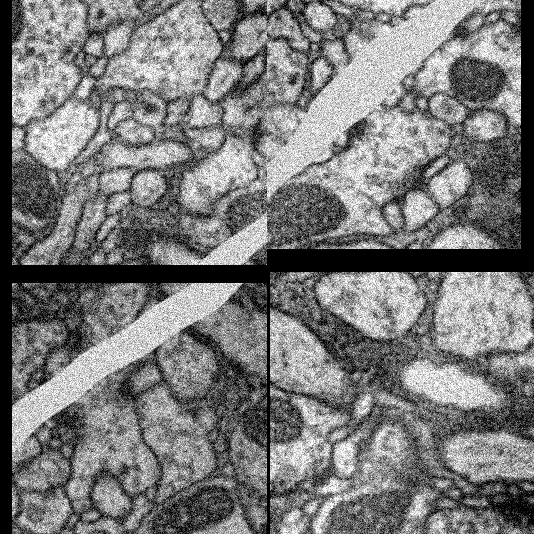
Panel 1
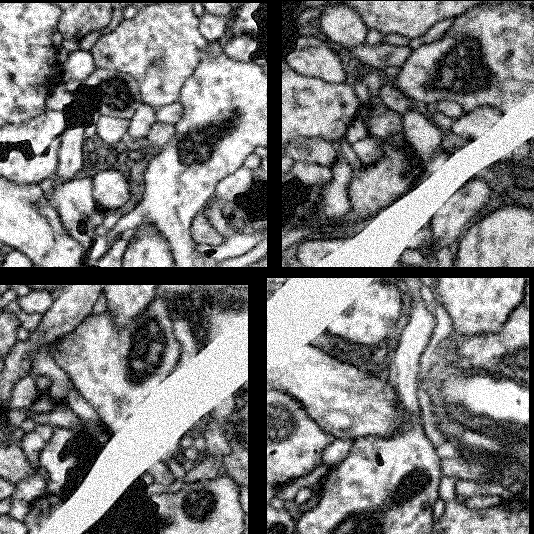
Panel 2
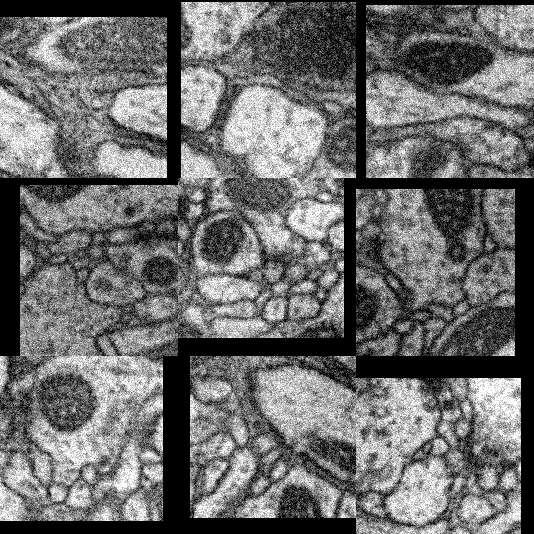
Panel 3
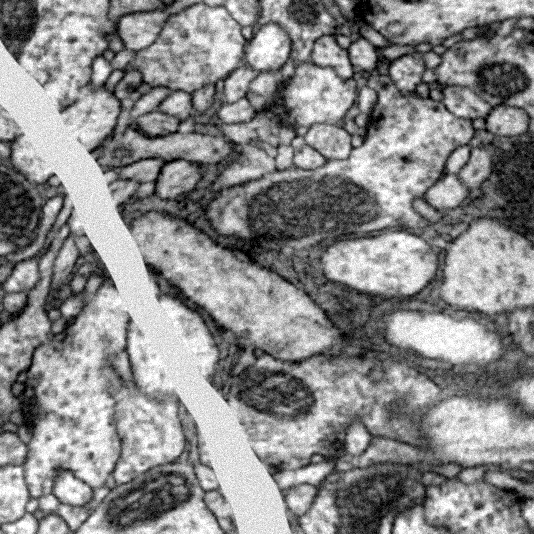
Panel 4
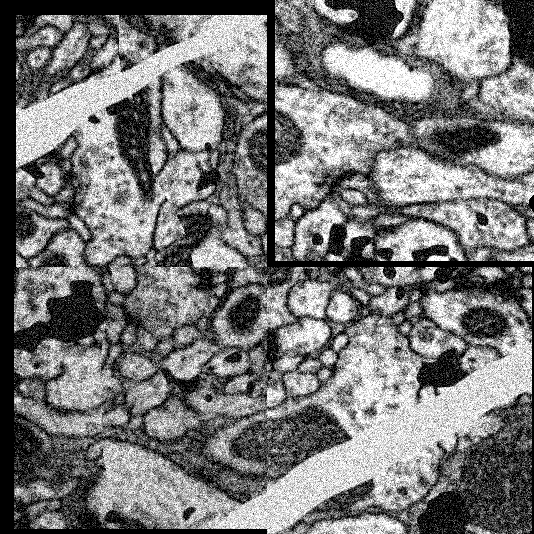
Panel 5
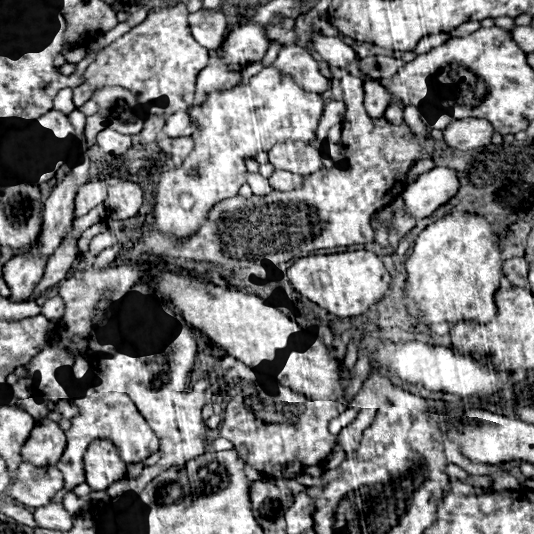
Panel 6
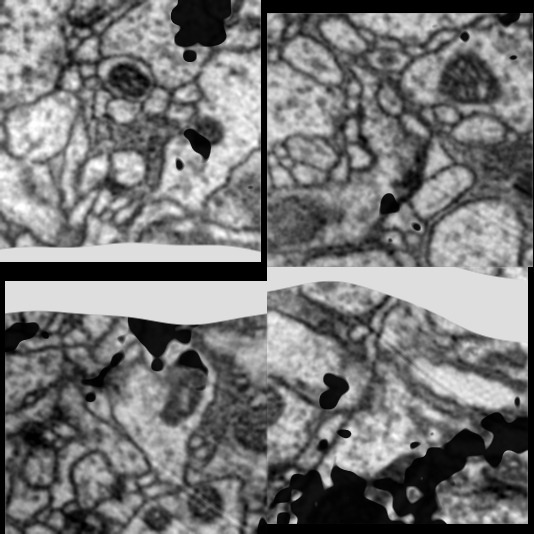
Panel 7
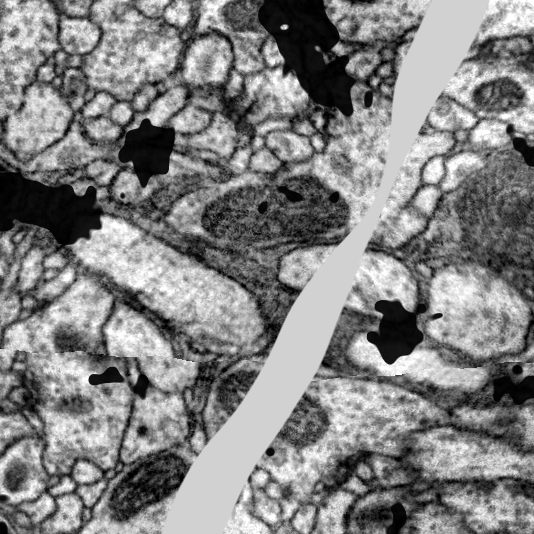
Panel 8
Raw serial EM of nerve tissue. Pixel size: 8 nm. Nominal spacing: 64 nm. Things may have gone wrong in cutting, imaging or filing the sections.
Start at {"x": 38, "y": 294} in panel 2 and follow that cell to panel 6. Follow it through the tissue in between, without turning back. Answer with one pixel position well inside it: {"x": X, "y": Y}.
{"x": 54, "y": 309}

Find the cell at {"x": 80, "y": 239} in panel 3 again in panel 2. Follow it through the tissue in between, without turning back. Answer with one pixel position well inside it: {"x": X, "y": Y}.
{"x": 392, "y": 97}

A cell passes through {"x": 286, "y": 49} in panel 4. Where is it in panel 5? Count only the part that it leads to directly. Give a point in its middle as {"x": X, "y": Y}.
{"x": 245, "y": 321}

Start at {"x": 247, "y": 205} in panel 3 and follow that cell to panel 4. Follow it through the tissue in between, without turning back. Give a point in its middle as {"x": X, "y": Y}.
{"x": 304, "y": 16}

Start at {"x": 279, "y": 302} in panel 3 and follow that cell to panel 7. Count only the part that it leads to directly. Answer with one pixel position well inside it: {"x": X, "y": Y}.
{"x": 304, "y": 174}

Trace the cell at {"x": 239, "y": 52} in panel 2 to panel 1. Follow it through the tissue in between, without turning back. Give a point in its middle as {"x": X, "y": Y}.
{"x": 225, "y": 75}

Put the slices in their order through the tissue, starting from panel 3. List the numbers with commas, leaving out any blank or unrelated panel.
3, 5, 8, 4, 1, 6, 7, 2

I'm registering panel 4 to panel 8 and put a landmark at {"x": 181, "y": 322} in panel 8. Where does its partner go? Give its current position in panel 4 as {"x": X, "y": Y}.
{"x": 223, "y": 319}

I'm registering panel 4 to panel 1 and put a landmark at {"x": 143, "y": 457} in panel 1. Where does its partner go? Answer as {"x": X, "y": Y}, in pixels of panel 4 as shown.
{"x": 105, "y": 440}

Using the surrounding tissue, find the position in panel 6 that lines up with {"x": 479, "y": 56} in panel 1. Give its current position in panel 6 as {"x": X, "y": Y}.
{"x": 469, "y": 64}

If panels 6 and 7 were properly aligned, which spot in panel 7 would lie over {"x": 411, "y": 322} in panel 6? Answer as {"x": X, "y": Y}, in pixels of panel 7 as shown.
{"x": 418, "y": 333}

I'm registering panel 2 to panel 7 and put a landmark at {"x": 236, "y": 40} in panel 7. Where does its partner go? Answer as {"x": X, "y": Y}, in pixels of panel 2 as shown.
{"x": 227, "y": 58}

